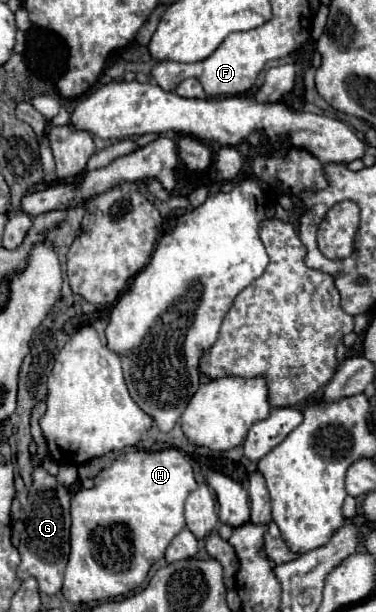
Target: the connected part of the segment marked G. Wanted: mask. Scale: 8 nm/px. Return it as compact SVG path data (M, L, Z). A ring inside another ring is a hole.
M41 465L33 469L33 487L29 493L29 503L25 505L25 529L27 535L19 541L19 555L21 563L17 567L17 577L21 581L35 577L39 581L39 589L47 595L55 595L61 591L63 585L63 571L69 559L69 505L71 495L69 491L57 483L53 475L49 475Z

